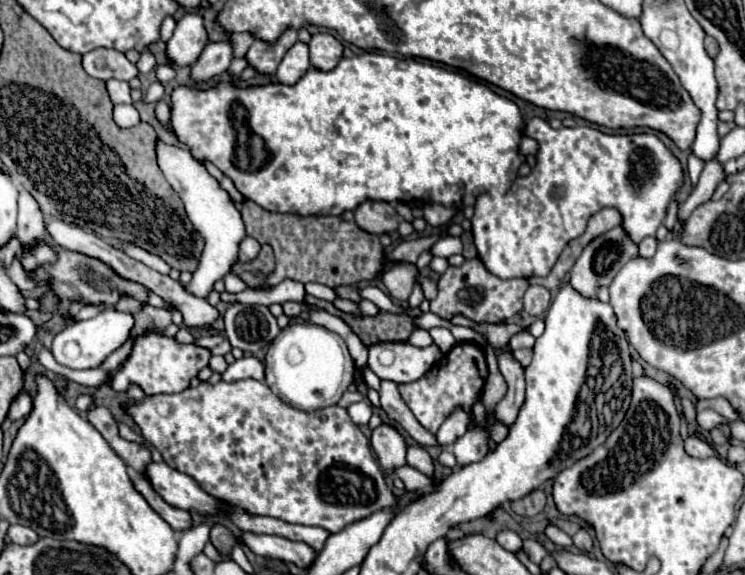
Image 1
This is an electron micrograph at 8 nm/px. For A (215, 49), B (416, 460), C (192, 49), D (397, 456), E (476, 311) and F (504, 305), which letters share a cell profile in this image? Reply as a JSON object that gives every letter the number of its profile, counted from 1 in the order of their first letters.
{"A":1,"B":2,"C":3,"D":4,"E":5,"F":5}

